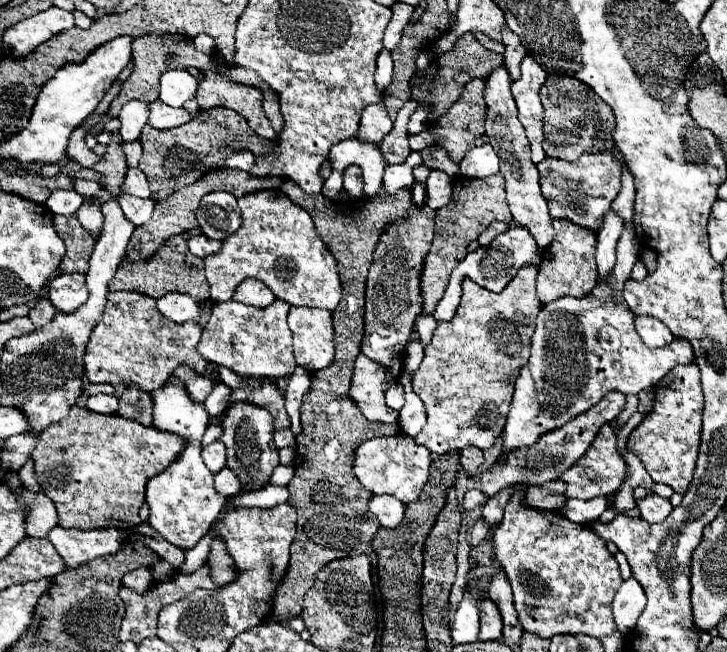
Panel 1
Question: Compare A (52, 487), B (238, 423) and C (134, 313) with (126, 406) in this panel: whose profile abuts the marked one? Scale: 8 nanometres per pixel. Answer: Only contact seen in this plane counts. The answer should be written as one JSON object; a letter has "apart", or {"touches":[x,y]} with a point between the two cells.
{"A":{"touches":[134,420]},"B":"apart","C":{"touches":[139,388]}}

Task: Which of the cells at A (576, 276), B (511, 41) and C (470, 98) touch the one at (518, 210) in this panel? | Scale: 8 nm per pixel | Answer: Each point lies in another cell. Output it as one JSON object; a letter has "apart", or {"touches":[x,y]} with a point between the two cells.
{"A":{"touches":[553,234]},"B":{"touches":[508,72]},"C":{"touches":[484,105]}}

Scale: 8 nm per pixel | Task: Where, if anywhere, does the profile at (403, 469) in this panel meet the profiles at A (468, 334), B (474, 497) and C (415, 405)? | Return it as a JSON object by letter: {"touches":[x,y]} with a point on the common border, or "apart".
{"A":{"touches":[423,445]},"B":"apart","C":{"touches":[407,435]}}

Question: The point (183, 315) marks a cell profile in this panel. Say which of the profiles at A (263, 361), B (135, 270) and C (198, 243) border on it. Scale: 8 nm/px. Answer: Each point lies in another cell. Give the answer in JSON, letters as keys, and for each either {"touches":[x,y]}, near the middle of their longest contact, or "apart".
{"A":{"touches":[209,317]},"B":{"touches":[182,293]},"C":"apart"}

